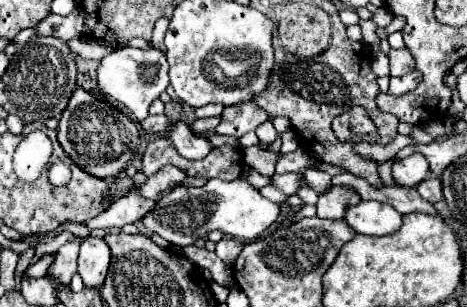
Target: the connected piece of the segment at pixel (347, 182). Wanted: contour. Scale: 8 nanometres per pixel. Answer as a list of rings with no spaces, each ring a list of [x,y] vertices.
[[[348,172],[342,174],[342,176],[336,176],[332,180],[332,184],[326,188],[326,192],[330,188],[334,188],[334,186],[350,186],[352,190],[356,190],[356,194],[362,200],[380,200],[380,202],[386,202],[386,204],[394,206],[400,214],[424,212],[424,214],[438,216],[436,208],[430,202],[424,202],[424,198],[420,198],[416,188],[404,188],[404,186],[380,186],[380,188],[372,188],[368,182],[364,182],[364,178],[348,174]]]

